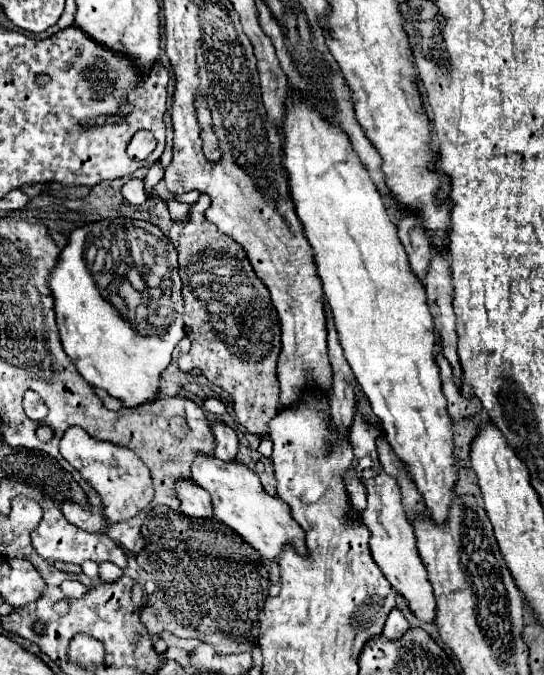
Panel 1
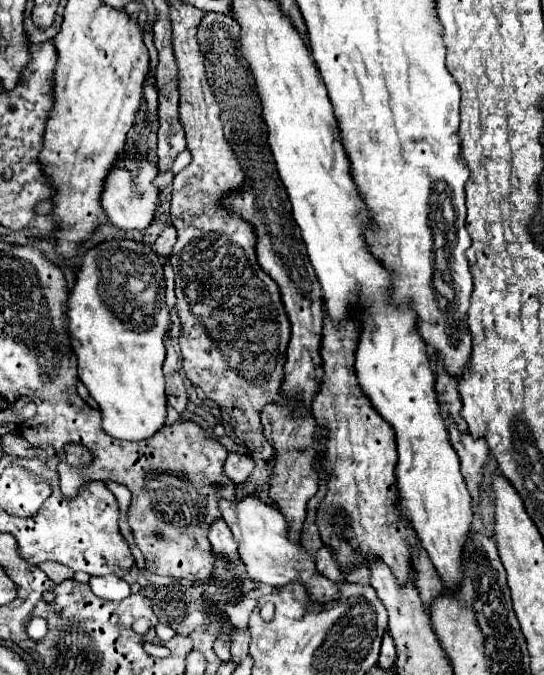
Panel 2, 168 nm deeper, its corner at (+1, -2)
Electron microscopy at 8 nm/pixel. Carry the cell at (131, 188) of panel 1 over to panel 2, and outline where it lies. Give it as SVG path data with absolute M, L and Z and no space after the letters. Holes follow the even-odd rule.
M135 149L133 153L125 151L123 157L119 157L117 163L111 167L111 171L107 173L105 183L103 183L101 207L107 213L109 221L117 229L121 229L121 231L141 231L141 229L151 225L151 221L153 221L153 217L157 213L157 207L159 207L159 189L153 183L157 173L159 173L157 163L149 161L147 153L143 153L139 149ZM125 167L139 167L139 169L129 171Z

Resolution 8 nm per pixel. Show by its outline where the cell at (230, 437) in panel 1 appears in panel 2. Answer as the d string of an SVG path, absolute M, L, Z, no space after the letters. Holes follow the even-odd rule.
M231 453L225 461L225 473L235 485L243 485L253 473L253 459L245 453Z

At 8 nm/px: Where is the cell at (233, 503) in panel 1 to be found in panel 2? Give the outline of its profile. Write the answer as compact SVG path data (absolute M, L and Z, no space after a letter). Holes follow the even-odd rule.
M243 497L241 501L233 501L233 503L221 501L219 509L233 537L239 541L239 557L247 567L247 573L255 581L261 581L271 587L301 583L311 603L327 603L341 597L339 587L317 571L315 561L303 551L303 547L293 541L287 541L287 523L283 521L281 513L275 513L275 507L271 503L265 505L257 497Z

